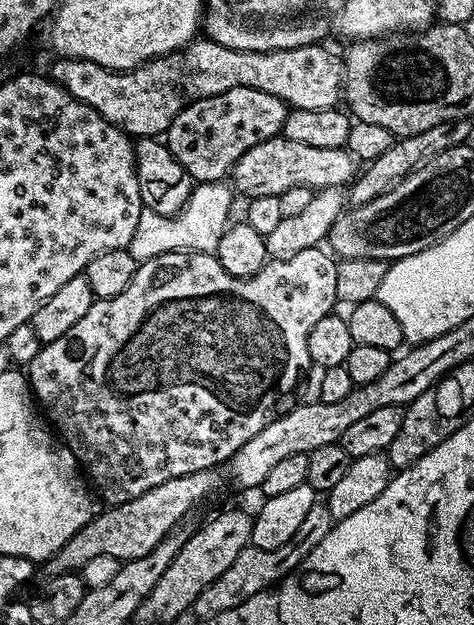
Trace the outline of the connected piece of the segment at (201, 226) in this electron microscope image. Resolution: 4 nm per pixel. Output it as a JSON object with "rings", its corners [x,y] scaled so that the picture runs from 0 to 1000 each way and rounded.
{"rings":[[[416,293],[405,302],[392,330],[373,346],[344,346],[310,336],[297,338],[283,381],[274,381],[268,400],[289,416],[314,416],[344,403],[454,405],[468,374],[485,362],[481,338],[489,333],[494,307],[479,293]]]}

